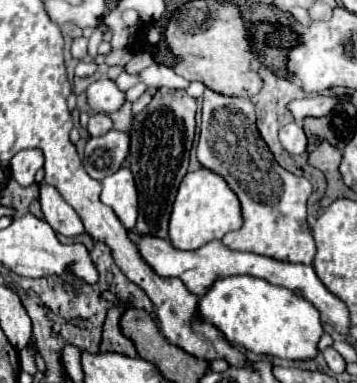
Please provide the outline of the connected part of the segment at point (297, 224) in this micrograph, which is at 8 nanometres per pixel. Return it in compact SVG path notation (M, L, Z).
M210 89L204 91L198 161L202 167L220 173L242 203L244 225L224 235L222 243L226 247L288 263L312 263L316 247L306 221L306 203L312 195L312 185L308 179L292 175L274 161L256 129L256 111L250 99L224 97Z

